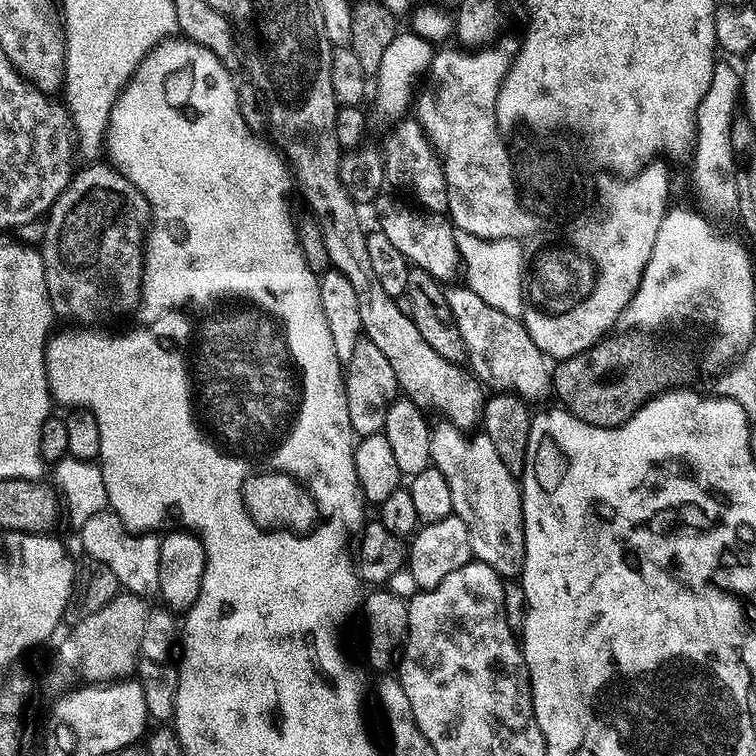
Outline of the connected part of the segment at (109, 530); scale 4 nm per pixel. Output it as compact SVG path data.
M105 510L86 518L86 522L78 530L78 536L80 536L81 546L84 547L83 555L102 562L102 566L107 566L114 573L114 578L118 578L123 591L133 592L136 596L145 598L155 597L159 593L159 535L129 532L115 512Z

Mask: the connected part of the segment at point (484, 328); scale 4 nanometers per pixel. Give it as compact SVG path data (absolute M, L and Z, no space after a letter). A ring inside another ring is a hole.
M467 286L449 287L447 294L450 314L454 314L454 320L457 322L458 331L464 343L467 367L481 385L489 389L492 387L492 390L500 394L515 394L525 402L540 400L544 395L552 392L553 365L549 357L545 356L542 350L538 350L538 346L534 346L534 338L530 338L523 319L511 317L510 314L502 314L501 310L496 310L489 303L482 301L478 294Z

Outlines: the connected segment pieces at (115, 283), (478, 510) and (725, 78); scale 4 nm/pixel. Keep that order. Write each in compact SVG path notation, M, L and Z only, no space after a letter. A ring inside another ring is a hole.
M92 164L81 172L79 169L68 181L66 190L62 190L46 213L44 238L38 245L53 313L84 326L96 326L99 320L135 313L140 304L140 282L144 277L142 241L146 236L148 204L121 172L104 164Z
M440 422L440 425L435 425L432 428L430 442L432 464L450 485L452 511L455 516L462 518L462 522L466 522L473 557L479 563L493 568L502 578L519 577L520 571L524 568L524 497L521 485L517 477L512 476L510 470L506 470L502 458L498 458L488 436L477 434L473 440L468 436L471 435L455 428L453 424Z
M719 59L710 80L710 89L706 90L702 102L696 111L696 139L692 152L692 178L696 186L697 209L708 218L733 215L737 208L737 190L734 174L736 173L736 155L731 145L731 129L736 119L739 103L740 75L737 69Z

